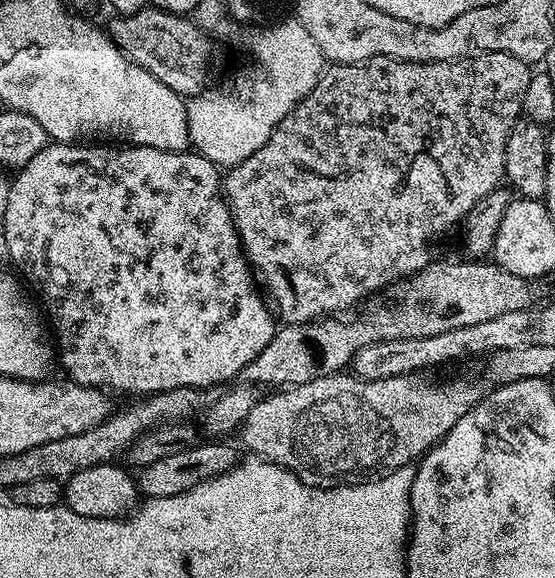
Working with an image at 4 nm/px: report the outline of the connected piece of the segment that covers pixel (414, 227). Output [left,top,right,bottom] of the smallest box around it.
[221,52,532,324]

